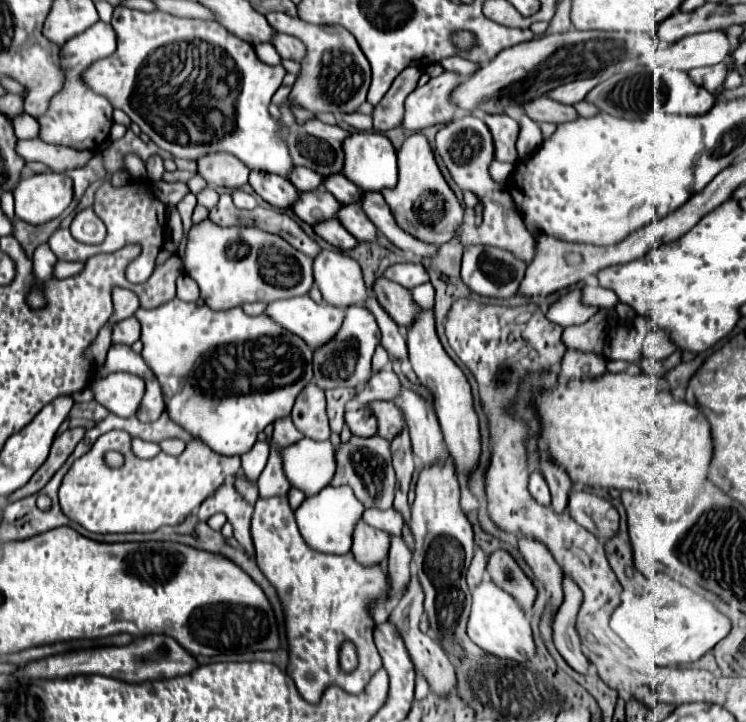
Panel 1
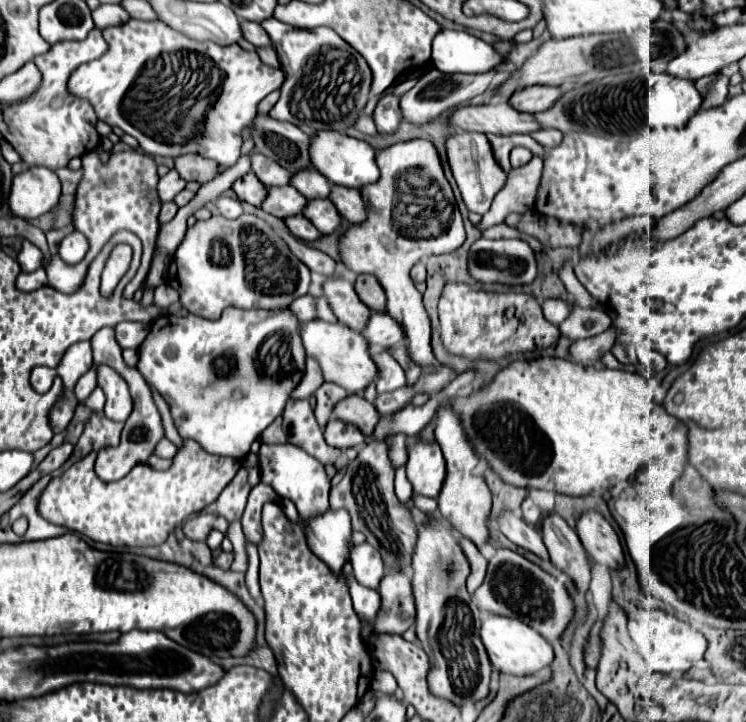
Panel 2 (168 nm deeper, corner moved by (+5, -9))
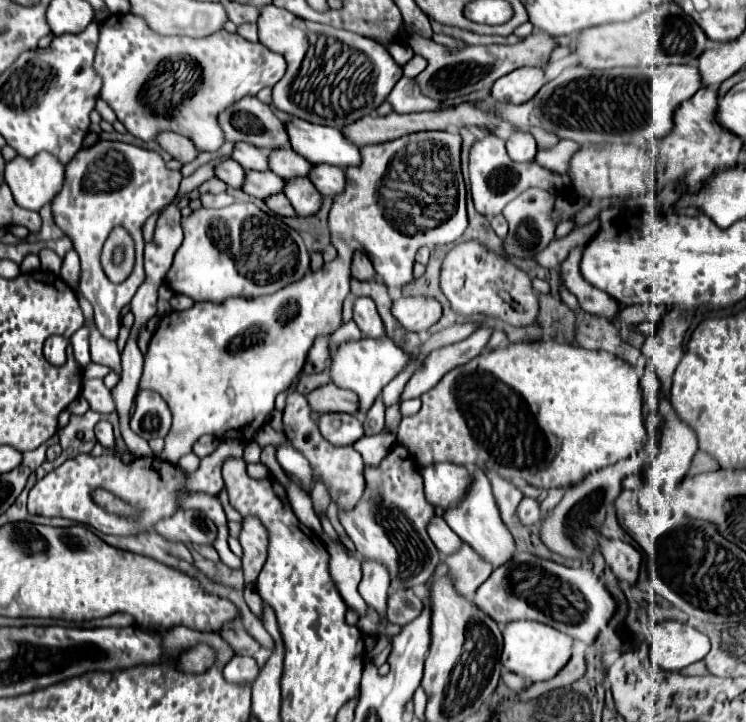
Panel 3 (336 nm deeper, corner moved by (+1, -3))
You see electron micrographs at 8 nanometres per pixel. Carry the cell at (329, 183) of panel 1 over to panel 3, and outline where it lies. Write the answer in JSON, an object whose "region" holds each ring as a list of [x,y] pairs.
{"region":[[[291,148],[285,150],[271,150],[269,152],[269,170],[281,178],[295,178],[307,176],[311,170],[311,162],[301,158]]]}

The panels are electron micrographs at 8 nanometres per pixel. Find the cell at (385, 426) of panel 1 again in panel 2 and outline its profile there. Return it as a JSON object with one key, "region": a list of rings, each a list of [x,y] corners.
{"region":[[[347,396],[345,400],[341,400],[335,406],[335,418],[341,418],[343,422],[355,424],[367,438],[373,436],[375,426],[381,420],[375,406],[361,396]]]}

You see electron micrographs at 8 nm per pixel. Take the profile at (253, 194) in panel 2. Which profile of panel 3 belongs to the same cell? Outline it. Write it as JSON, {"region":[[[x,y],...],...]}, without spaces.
{"region":[[[223,160],[221,164],[217,164],[215,168],[215,176],[219,180],[223,180],[225,184],[233,186],[233,188],[241,188],[243,178],[245,178],[245,170],[235,162],[235,160]]]}

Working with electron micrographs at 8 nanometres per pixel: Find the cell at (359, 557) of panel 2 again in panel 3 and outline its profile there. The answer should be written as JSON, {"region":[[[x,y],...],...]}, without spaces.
{"region":[[[363,560],[363,580],[359,584],[359,594],[377,614],[387,614],[389,574],[383,564]]]}

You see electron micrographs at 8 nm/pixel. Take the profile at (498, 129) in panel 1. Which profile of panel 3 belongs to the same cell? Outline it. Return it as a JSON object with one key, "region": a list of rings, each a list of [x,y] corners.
{"region":[[[559,140],[557,146],[553,146],[551,150],[539,150],[537,152],[537,162],[541,166],[545,166],[547,170],[553,172],[561,172],[565,174],[569,170],[569,158],[579,150],[581,146],[573,140]]]}

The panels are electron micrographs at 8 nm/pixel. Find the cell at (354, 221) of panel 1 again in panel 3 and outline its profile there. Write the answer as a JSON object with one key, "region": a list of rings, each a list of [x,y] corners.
{"region":[[[289,178],[285,180],[285,192],[283,192],[295,212],[299,216],[315,214],[321,206],[321,194],[311,186],[309,178]]]}

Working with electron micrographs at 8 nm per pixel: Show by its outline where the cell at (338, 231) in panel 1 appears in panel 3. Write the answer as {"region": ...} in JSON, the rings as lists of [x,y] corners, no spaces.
{"region":[[[273,194],[273,198],[265,198],[263,200],[267,204],[267,208],[279,216],[295,216],[295,210],[291,208],[289,200],[285,198],[285,194]]]}

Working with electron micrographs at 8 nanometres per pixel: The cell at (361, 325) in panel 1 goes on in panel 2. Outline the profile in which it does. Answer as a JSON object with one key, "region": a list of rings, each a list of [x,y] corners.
{"region":[[[371,312],[367,326],[359,332],[361,336],[365,336],[365,340],[369,342],[369,346],[383,346],[383,348],[393,348],[397,346],[397,342],[403,342],[403,330],[401,326],[389,316],[389,314],[381,314],[381,312]]]}

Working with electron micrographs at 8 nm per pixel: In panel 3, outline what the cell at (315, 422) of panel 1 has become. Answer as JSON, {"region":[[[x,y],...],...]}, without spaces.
{"region":[[[289,392],[285,400],[285,410],[283,410],[283,428],[285,436],[293,442],[295,450],[305,454],[309,460],[309,466],[313,466],[313,478],[315,482],[323,482],[329,490],[331,500],[337,504],[337,510],[351,510],[359,500],[361,494],[365,492],[365,476],[363,476],[363,458],[353,446],[333,446],[329,444],[319,428],[317,422],[311,420],[311,408],[307,404],[307,398],[299,392]]]}

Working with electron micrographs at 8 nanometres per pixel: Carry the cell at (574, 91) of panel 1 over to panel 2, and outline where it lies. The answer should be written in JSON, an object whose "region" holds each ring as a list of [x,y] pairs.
{"region":[[[533,86],[517,92],[509,102],[519,110],[519,112],[545,112],[549,110],[559,96],[563,96],[561,88],[549,88],[549,86]]]}

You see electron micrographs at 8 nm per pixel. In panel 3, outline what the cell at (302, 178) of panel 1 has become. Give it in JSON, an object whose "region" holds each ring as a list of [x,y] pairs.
{"region":[[[237,142],[233,146],[231,158],[239,162],[245,170],[269,170],[267,166],[267,152],[257,150],[257,146],[249,146],[245,142]]]}

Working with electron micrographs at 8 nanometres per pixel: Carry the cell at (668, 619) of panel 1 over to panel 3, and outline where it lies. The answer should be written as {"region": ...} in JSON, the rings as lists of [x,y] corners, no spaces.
{"region":[[[675,620],[653,624],[649,628],[649,644],[653,662],[671,672],[703,660],[711,648],[705,634]]]}

